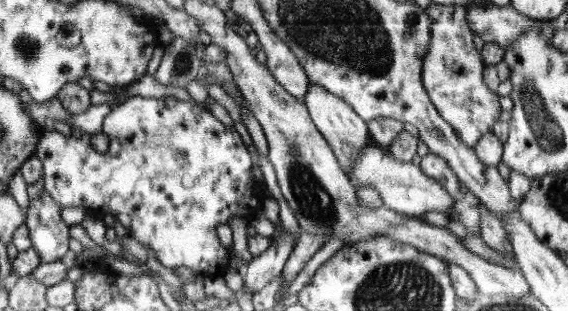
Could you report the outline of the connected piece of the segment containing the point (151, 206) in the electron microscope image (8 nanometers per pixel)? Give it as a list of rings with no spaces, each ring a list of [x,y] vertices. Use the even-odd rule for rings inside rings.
[[[133,96],[126,101],[120,102],[116,107],[113,107],[107,116],[105,116],[102,131],[111,137],[111,148],[106,154],[100,154],[93,150],[91,145],[91,136],[82,134],[72,134],[70,136],[63,136],[61,132],[53,129],[47,129],[46,134],[40,141],[37,148],[37,158],[43,163],[44,190],[49,193],[49,196],[60,206],[60,208],[67,208],[69,206],[83,206],[87,212],[103,217],[106,214],[111,214],[121,222],[126,228],[128,235],[133,237],[137,242],[140,242],[145,248],[151,248],[155,252],[155,258],[165,268],[191,268],[196,274],[204,274],[209,276],[224,277],[228,270],[230,256],[227,256],[227,250],[219,241],[217,237],[217,226],[219,224],[228,224],[233,216],[245,217],[249,212],[249,204],[251,210],[259,211],[265,201],[265,196],[262,195],[264,190],[257,190],[257,182],[253,180],[251,174],[251,156],[245,148],[245,142],[241,140],[241,136],[227,128],[221,120],[217,120],[211,111],[207,112],[205,107],[193,106],[189,102],[179,101],[173,97],[168,99],[156,99],[151,97]]]

